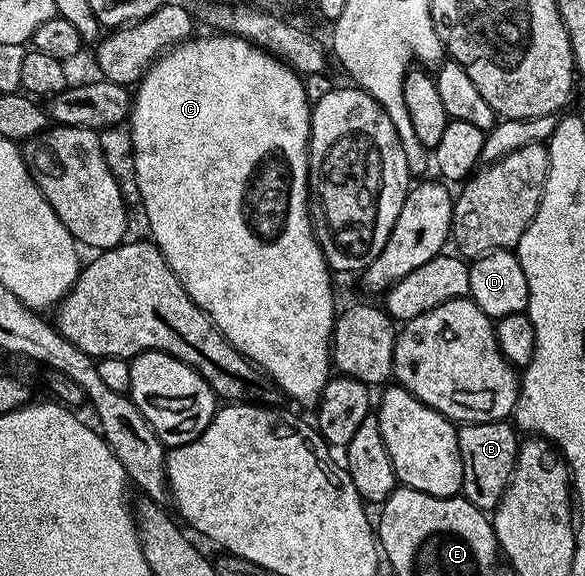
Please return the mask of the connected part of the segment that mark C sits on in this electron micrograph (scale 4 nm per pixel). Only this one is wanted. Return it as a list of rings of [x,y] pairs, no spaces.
[[[226,34],[214,35],[201,37],[198,35],[196,38],[184,40],[182,44],[174,44],[168,52],[158,56],[157,61],[146,70],[132,93],[127,129],[129,128],[129,140],[133,143],[133,176],[137,179],[137,192],[141,195],[141,204],[145,207],[145,216],[149,219],[149,228],[153,231],[153,236],[151,235],[152,243],[156,244],[158,250],[165,255],[165,260],[171,266],[173,273],[179,278],[179,282],[187,290],[187,294],[213,319],[214,324],[227,338],[227,342],[231,342],[231,346],[235,346],[235,350],[242,352],[258,369],[263,370],[264,375],[280,391],[282,388],[291,399],[298,400],[301,404],[313,406],[321,399],[321,392],[325,389],[325,383],[329,381],[331,375],[331,345],[333,343],[335,308],[332,308],[333,284],[329,281],[331,269],[328,262],[325,261],[323,250],[317,244],[317,237],[313,234],[313,221],[311,219],[311,201],[309,199],[309,118],[311,115],[311,100],[305,97],[305,88],[301,85],[301,82],[303,82],[302,77],[273,53],[257,47],[257,45],[245,40],[243,37]]]

